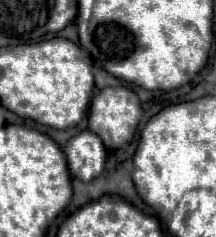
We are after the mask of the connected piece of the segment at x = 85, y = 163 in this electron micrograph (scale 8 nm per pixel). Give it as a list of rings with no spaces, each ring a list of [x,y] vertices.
[[[89,130],[73,136],[63,148],[63,152],[67,156],[69,172],[83,182],[97,178],[105,168],[107,150],[103,142],[99,142],[99,136],[91,134]]]

